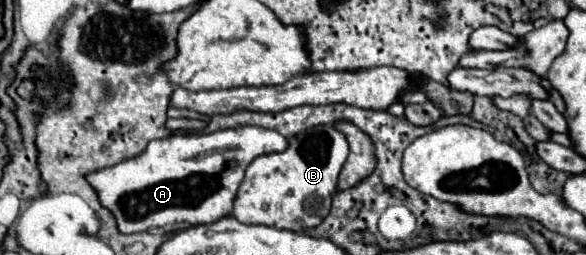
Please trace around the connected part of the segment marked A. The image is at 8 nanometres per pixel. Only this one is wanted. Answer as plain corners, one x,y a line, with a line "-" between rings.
237,126
237,128
217,130
211,134
173,134
169,138
149,142
147,150
131,160
123,160
115,166
87,174
87,180
99,194
101,204
115,214
119,230
123,234
145,232
149,228
161,228
167,224
183,224
183,222
193,226
211,224
233,210
235,194
245,178
247,166
263,154
283,152
287,144
289,144
287,138
283,138
279,132
261,126

